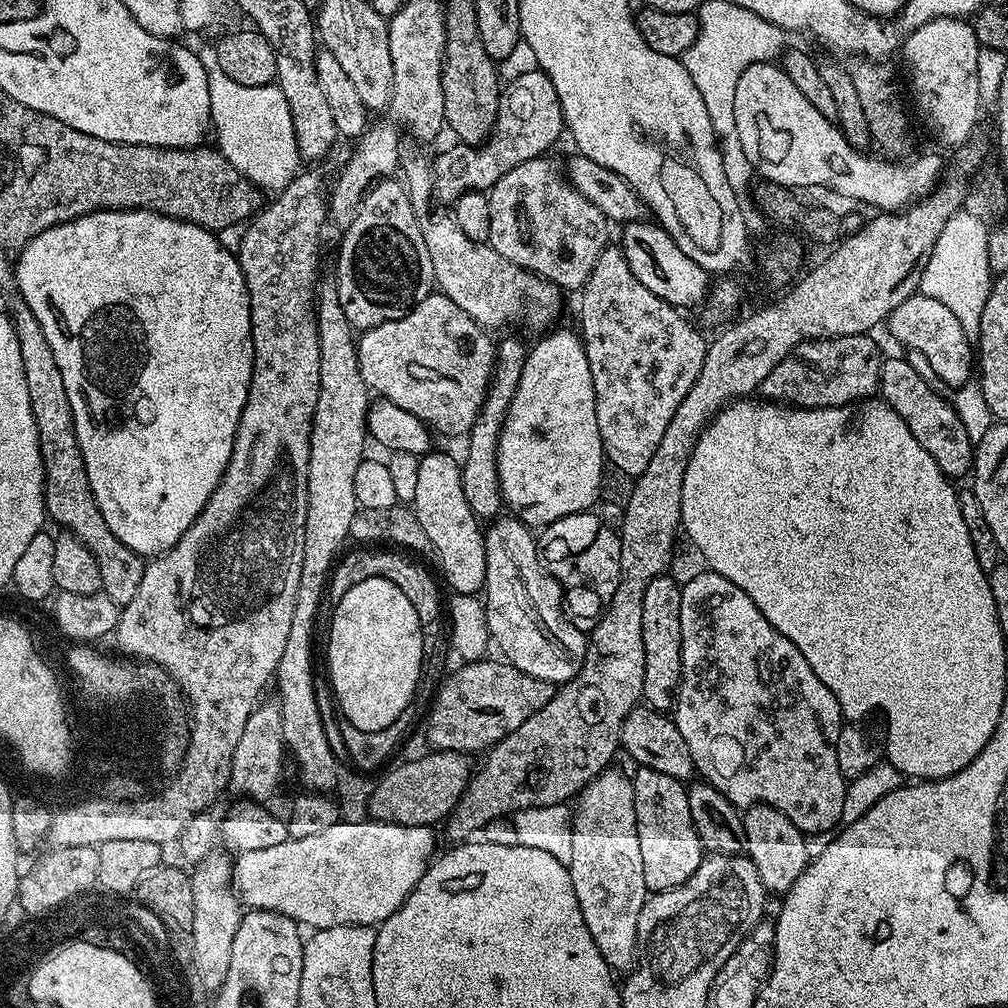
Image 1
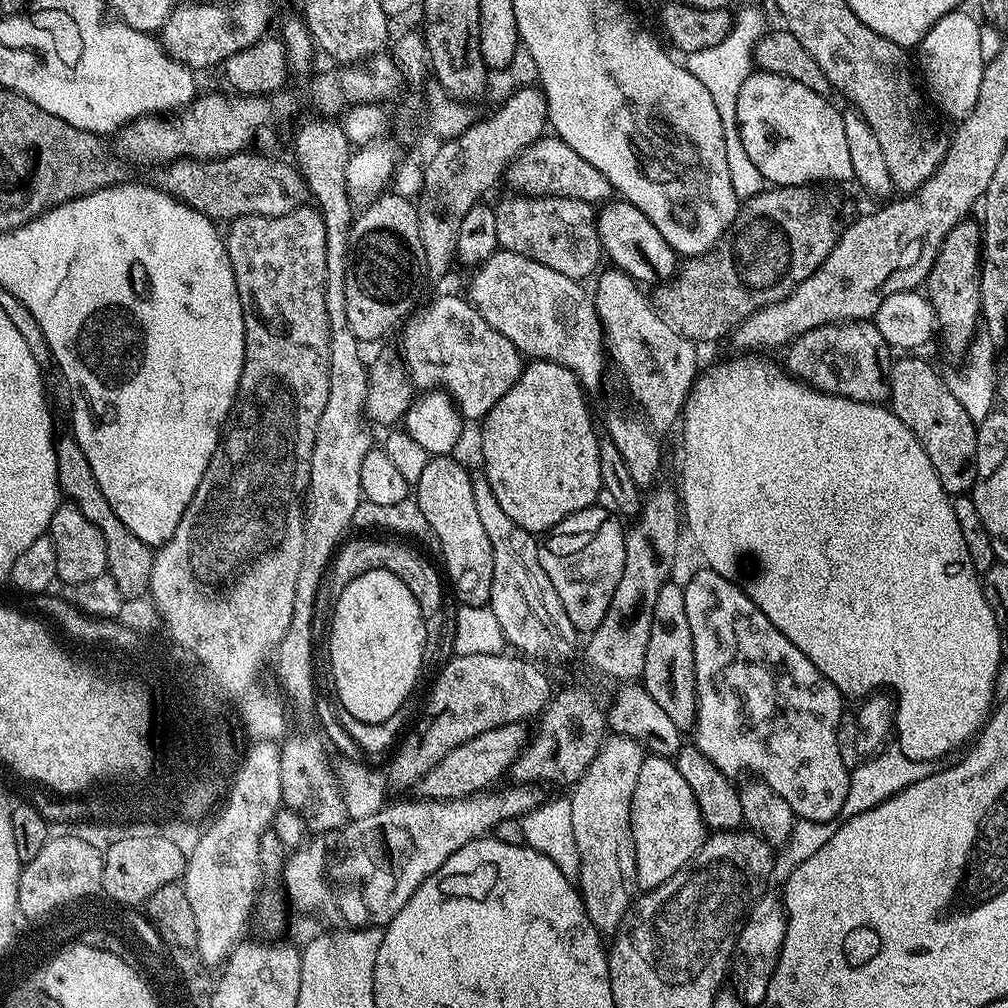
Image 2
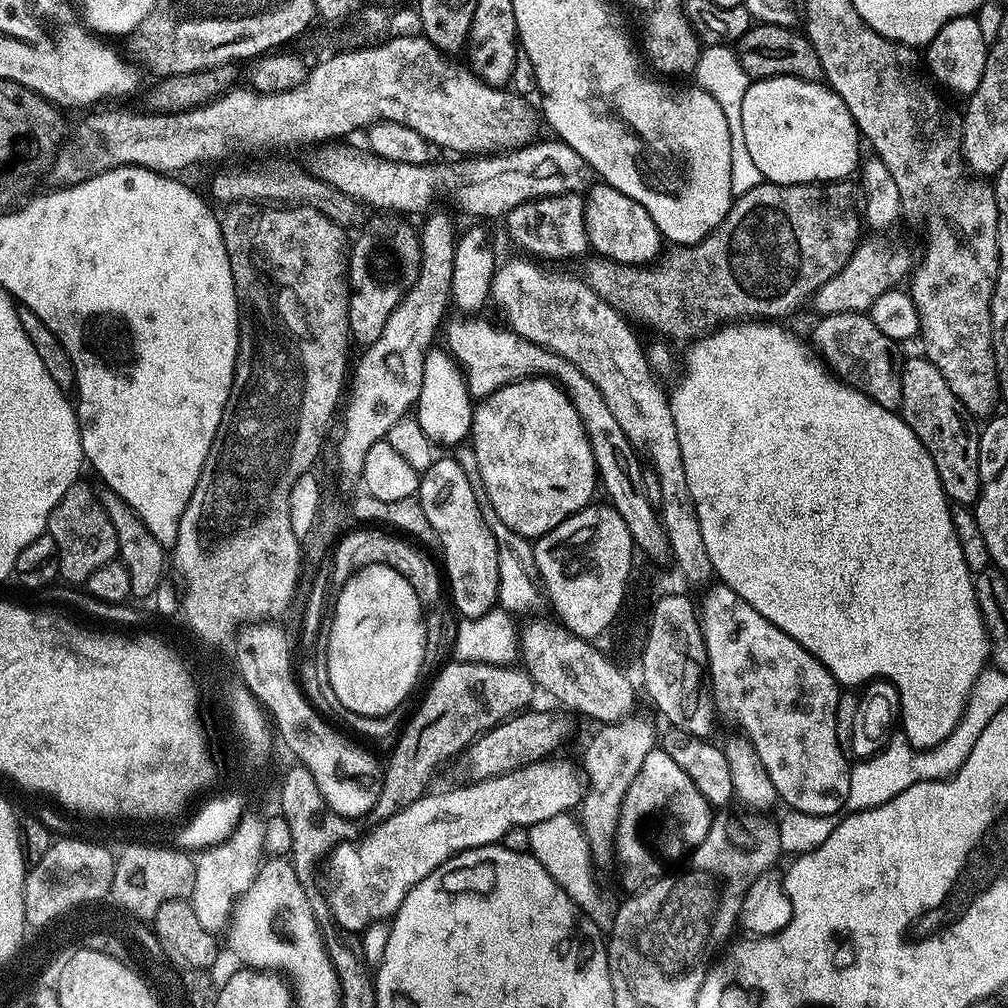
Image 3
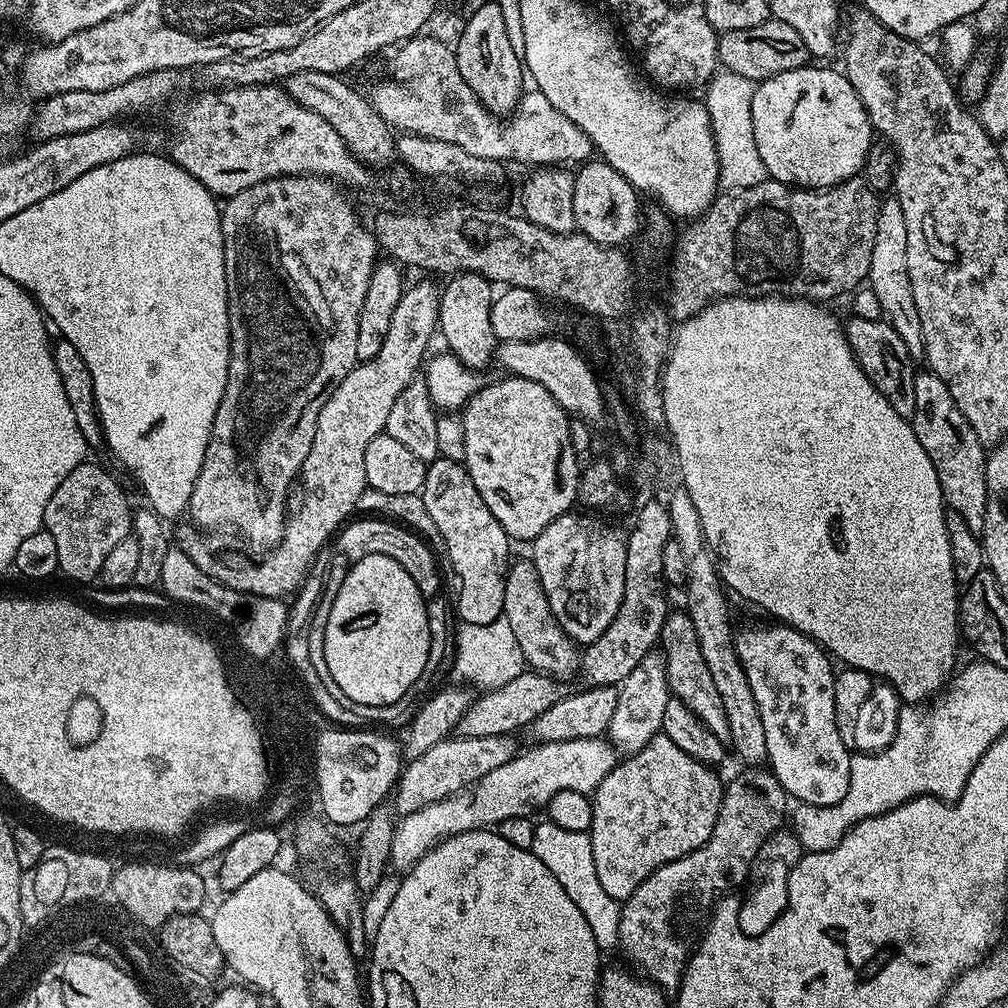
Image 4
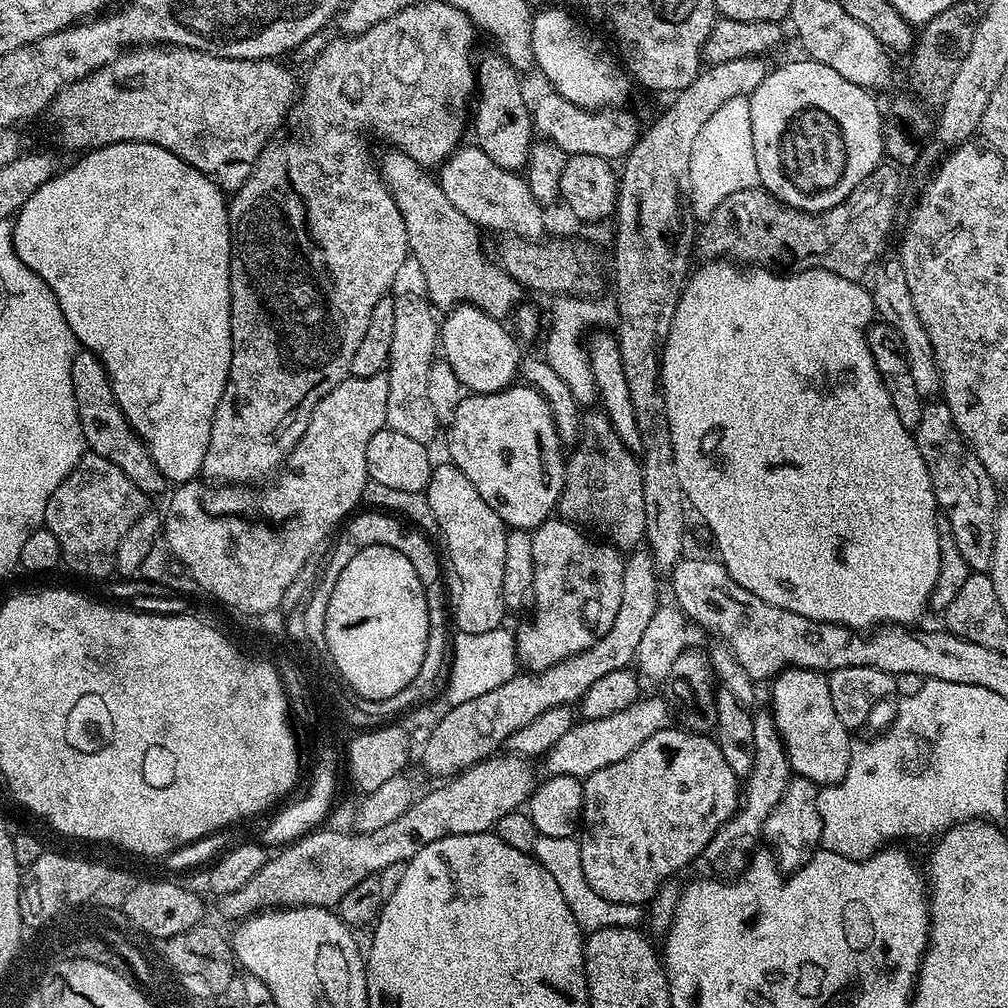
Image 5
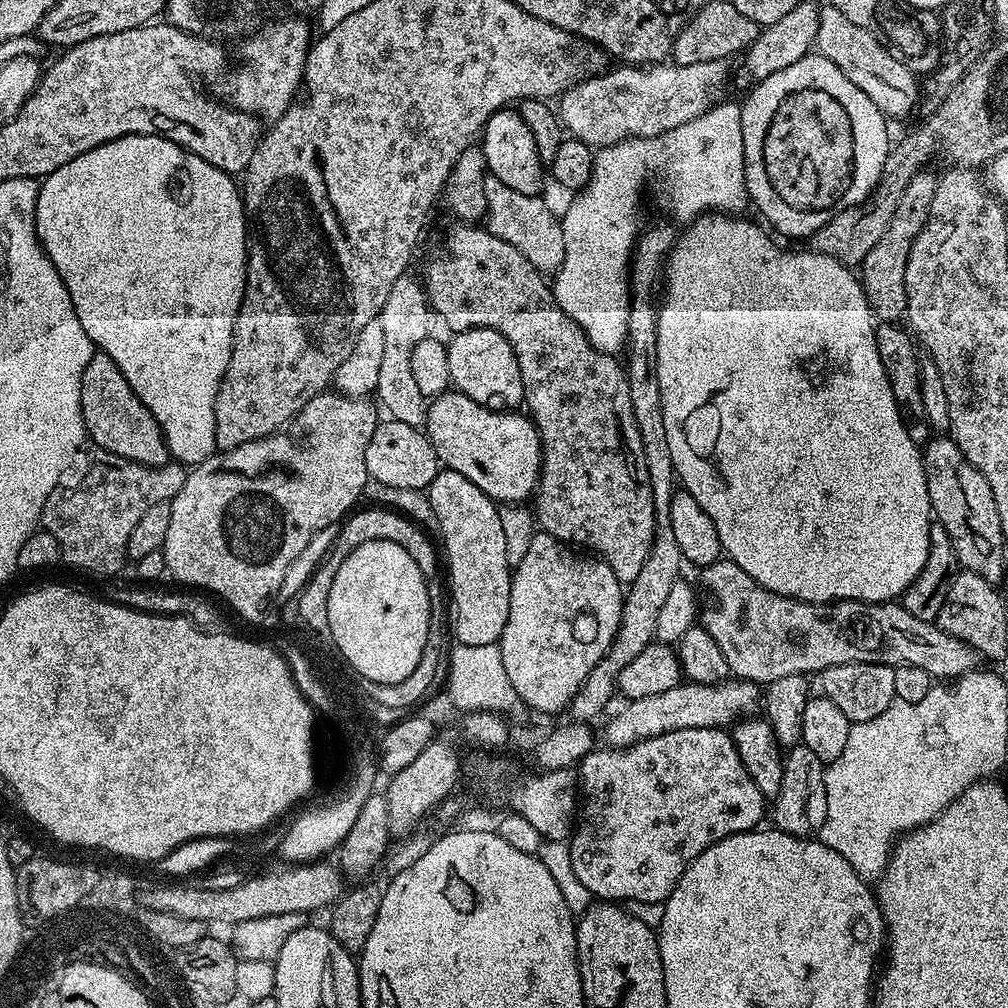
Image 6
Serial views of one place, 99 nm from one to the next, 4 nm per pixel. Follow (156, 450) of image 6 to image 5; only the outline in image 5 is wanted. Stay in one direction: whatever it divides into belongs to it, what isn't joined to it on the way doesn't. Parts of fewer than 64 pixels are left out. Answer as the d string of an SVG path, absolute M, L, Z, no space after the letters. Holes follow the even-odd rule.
M77 351L72 363L72 385L74 386L74 402L78 410L78 422L82 426L87 451L106 458L106 462L114 462L114 466L118 466L118 470L122 470L122 474L126 474L126 478L130 478L130 482L134 482L134 486L138 486L138 490L142 490L144 495L149 498L155 498L166 487L164 475L158 470L148 445L141 440L140 435L130 426L126 414L122 414L122 410L114 398L114 390L110 386L110 378L106 374L104 363L93 352Z

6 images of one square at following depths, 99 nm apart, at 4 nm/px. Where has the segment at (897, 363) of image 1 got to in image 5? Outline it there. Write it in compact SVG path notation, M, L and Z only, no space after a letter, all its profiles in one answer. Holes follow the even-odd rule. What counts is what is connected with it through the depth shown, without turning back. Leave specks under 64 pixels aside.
M936 398L925 403L922 422L918 422L914 435L918 450L926 462L928 473L932 479L937 509L946 514L949 522L952 523L954 542L958 542L958 550L962 553L962 558L966 558L972 572L987 573L991 569L992 555L994 554L994 526L996 525L996 509L998 507L996 481L990 478L990 474L986 474L986 466L982 466L982 462L978 462L976 451L964 441L962 434L954 426L950 406L944 403L943 399Z

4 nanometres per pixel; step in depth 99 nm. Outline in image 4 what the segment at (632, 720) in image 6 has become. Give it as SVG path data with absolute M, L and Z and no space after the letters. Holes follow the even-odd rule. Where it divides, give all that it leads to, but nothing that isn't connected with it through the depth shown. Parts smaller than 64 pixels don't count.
M594 736L592 738L574 738L566 742L537 743L536 748L529 752L521 751L506 766L498 766L498 770L490 770L486 778L473 784L470 790L455 792L452 796L442 798L430 806L422 806L422 810L414 810L409 816L400 816L404 828L395 825L395 829L404 832L404 848L412 848L412 856L416 856L416 848L424 848L428 852L432 847L448 836L457 836L463 832L472 832L476 828L491 829L502 823L506 818L517 816L531 817L534 812L547 809L548 803L554 798L554 794L562 794L562 790L578 790L579 792L593 793L610 774L610 770L618 763L618 753L607 739Z

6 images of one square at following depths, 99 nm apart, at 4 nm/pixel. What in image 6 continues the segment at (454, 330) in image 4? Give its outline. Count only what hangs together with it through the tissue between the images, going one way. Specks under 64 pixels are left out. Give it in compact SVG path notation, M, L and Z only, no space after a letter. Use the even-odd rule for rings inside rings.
M471 328L455 333L451 339L447 341L447 346L451 387L455 391L466 394L466 398L486 406L492 412L516 410L524 404L522 370L518 370L518 358L514 358L510 342L506 342L498 330Z

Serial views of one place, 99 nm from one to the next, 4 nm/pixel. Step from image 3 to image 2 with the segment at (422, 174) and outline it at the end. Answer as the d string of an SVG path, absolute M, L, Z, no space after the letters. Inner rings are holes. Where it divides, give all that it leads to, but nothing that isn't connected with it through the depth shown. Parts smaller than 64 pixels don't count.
M555 134L541 136L525 152L521 152L508 165L506 184L507 180L513 193L526 196L565 196L593 206L603 205L614 196L613 186L606 175L590 166L590 162L586 162L578 150L574 150Z

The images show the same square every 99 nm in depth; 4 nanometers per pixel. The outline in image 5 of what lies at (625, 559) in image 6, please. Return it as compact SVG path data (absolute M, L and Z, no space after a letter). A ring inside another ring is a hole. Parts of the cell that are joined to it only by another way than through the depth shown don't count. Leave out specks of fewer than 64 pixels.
M389 147L388 152L378 156L380 179L394 198L402 218L406 222L408 251L411 259L416 259L420 276L424 279L423 291L433 309L451 310L458 304L473 304L486 314L497 318L511 317L514 309L526 295L521 284L506 274L495 259L488 260L480 245L481 229L477 228L446 194L442 194L439 179L427 176L425 165L419 164L401 152ZM597 410L592 412L584 420L584 429L580 432L580 441L576 444L576 449L573 452L569 451L566 456L566 463L564 466L564 489L560 491L560 499L558 501L558 512L563 519L579 526L584 530L593 530L597 528L600 532L605 532L607 543L612 547L621 550L639 549L645 543L644 531L646 530L646 501L642 498L642 470L640 469L640 461L638 456L623 444L622 439L614 430L614 426L608 420L603 411Z

